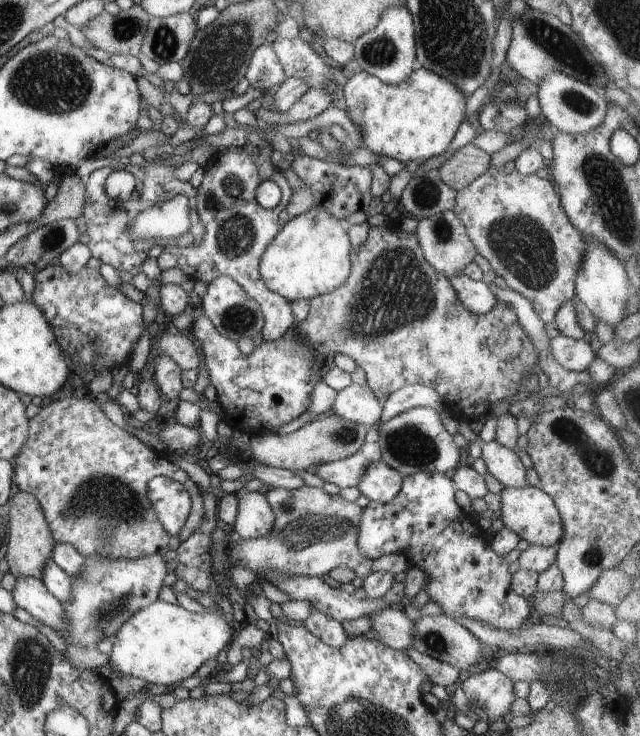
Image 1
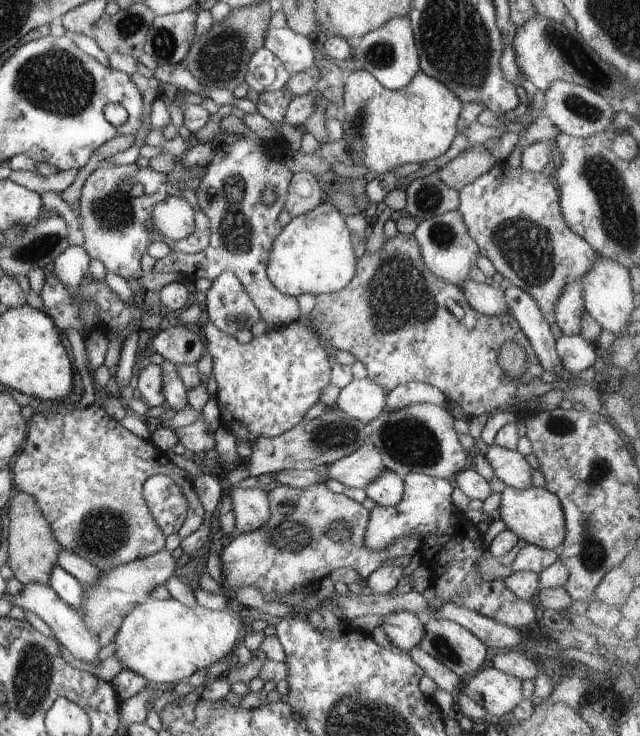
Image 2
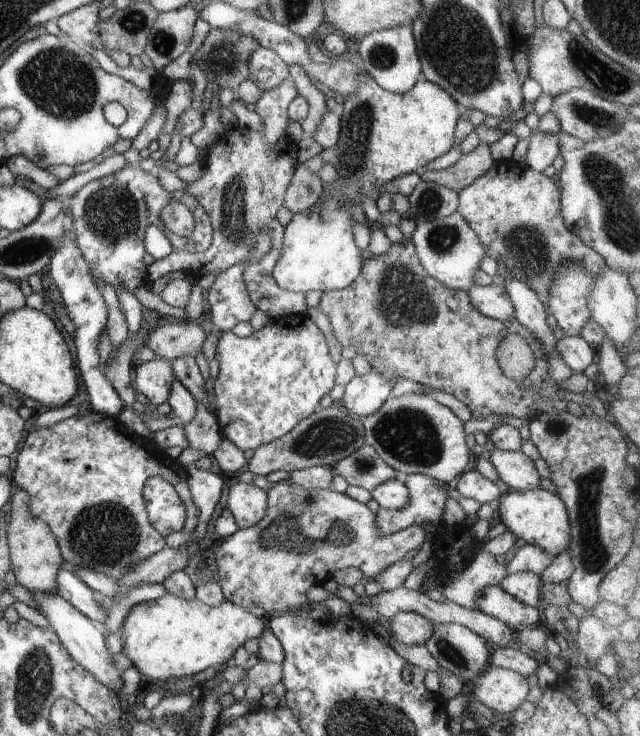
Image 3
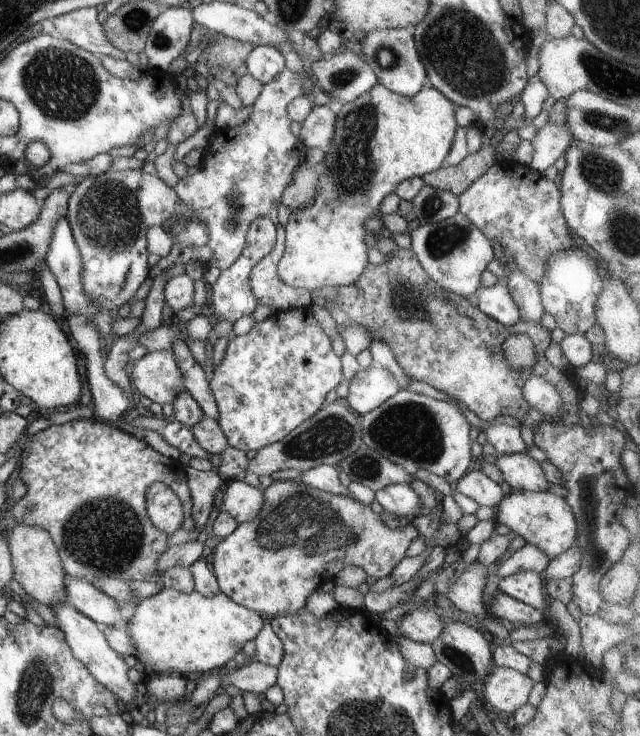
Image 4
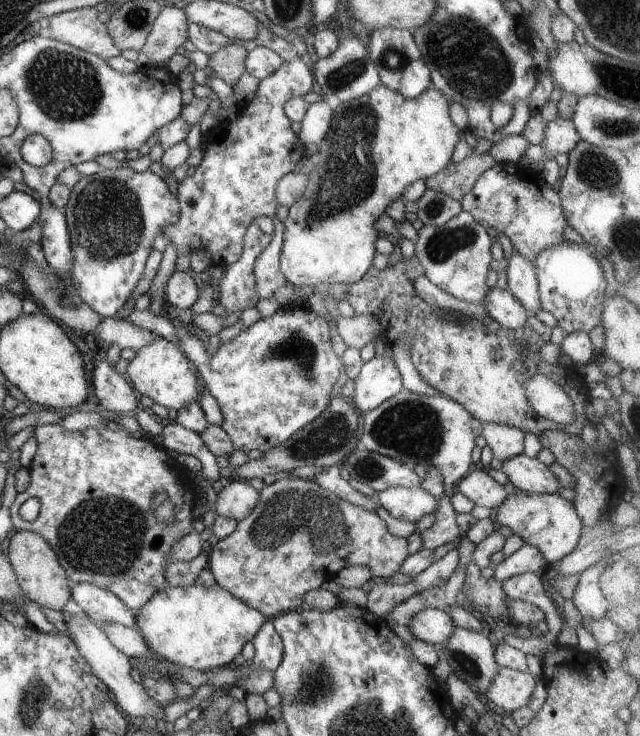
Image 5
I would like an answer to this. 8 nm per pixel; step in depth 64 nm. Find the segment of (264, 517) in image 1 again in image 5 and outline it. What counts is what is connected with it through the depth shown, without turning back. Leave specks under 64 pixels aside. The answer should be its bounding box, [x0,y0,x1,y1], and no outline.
[214,481,260,522]

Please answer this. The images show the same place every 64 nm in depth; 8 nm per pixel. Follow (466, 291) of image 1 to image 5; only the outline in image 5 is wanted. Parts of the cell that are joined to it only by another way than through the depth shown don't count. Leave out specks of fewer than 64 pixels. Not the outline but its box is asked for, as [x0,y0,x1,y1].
[482,287,531,330]

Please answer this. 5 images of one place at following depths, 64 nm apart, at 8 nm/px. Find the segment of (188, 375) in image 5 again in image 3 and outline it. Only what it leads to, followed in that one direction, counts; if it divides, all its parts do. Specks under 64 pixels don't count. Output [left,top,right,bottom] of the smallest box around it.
[132,355,176,407]

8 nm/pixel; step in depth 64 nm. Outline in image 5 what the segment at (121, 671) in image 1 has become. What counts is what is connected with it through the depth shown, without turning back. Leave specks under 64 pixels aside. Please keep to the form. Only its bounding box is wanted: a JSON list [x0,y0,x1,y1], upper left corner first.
[135,583,267,672]

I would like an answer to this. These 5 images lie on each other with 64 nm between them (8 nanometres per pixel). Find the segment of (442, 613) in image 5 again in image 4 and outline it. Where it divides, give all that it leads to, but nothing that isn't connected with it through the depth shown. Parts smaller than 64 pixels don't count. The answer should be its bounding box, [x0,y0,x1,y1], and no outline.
[397,609,446,644]

